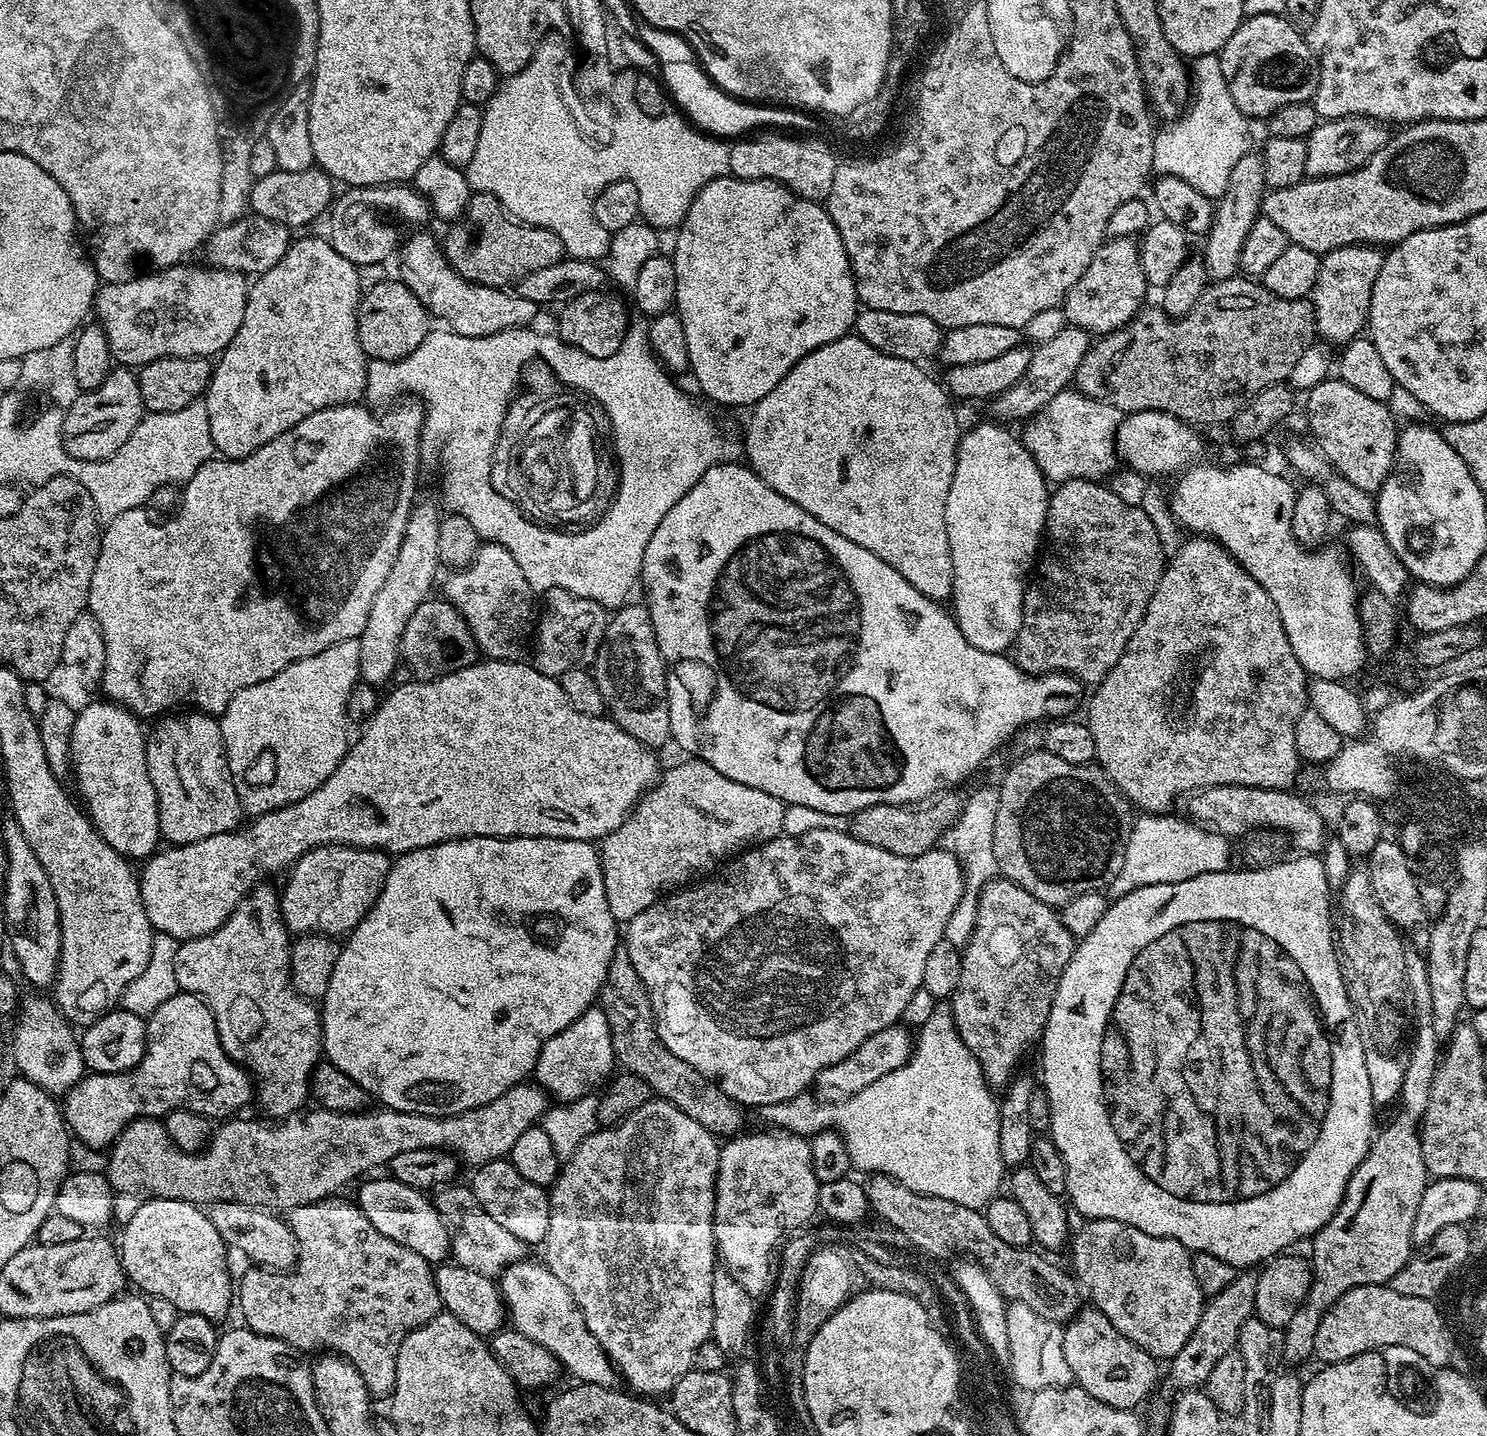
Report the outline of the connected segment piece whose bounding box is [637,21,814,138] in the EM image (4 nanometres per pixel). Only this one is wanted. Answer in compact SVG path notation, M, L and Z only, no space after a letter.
M639 21L637 23L637 39L644 48L648 48L660 64L661 81L669 92L671 99L680 104L681 111L689 121L701 131L718 138L736 138L751 132L754 128L766 126L780 126L782 130L796 128L810 130L814 126L813 120L807 111L795 109L791 106L762 105L743 101L739 97L730 95L717 86L709 78L708 73L696 59L696 53L689 46L688 41L676 32L656 28L652 23Z

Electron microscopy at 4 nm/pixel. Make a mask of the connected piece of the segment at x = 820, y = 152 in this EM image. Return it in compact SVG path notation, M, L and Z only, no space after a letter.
M792 134L778 135L782 136L737 139L730 147L729 173L743 180L777 180L802 198L827 201L838 157L820 140L795 140Z

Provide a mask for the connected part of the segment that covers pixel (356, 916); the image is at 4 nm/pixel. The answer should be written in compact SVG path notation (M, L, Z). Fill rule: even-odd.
M324 844L321 848L313 848L311 852L307 852L305 856L300 857L295 864L291 865L290 871L287 873L288 881L284 884L284 889L281 887L278 892L280 901L280 913L284 919L284 924L288 927L289 933L292 934L316 934L322 936L330 936L333 938L343 937L345 934L352 931L358 926L358 922L362 922L362 918L374 906L374 902L378 898L378 894L384 889L386 882L386 874L392 868L392 860L389 853L379 848L351 848L348 844Z

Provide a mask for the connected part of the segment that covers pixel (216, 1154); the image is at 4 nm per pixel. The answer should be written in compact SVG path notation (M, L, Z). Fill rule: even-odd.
M525 1082L516 1084L510 1090L506 1090L506 1094L502 1094L498 1098L494 1098L494 1102L486 1102L486 1106L478 1106L474 1110L466 1110L462 1114L454 1114L453 1116L423 1116L422 1114L414 1114L413 1112L399 1112L393 1108L377 1107L377 1112L373 1110L357 1110L354 1112L331 1112L322 1107L317 1107L316 1112L301 1111L299 1114L293 1114L275 1122L269 1122L267 1119L260 1120L236 1120L240 1118L228 1118L223 1121L224 1124L220 1129L211 1133L207 1144L198 1152L183 1152L175 1142L170 1138L170 1134L164 1129L163 1123L156 1118L141 1118L134 1120L132 1123L122 1130L122 1134L111 1145L108 1156L108 1168L106 1167L106 1175L108 1178L108 1187L112 1189L114 1195L112 1198L112 1220L117 1225L123 1226L127 1220L134 1218L134 1210L138 1210L138 1206L142 1206L148 1200L189 1200L191 1204L197 1206L207 1206L209 1204L251 1204L265 1210L291 1210L298 1206L306 1206L310 1202L318 1202L319 1200L327 1200L339 1188L347 1186L351 1180L359 1181L371 1168L380 1168L391 1165L394 1154L406 1154L406 1150L422 1150L423 1148L443 1148L445 1152L452 1153L453 1156L464 1160L471 1166L479 1166L490 1162L491 1160L503 1160L511 1153L514 1142L518 1142L518 1134L526 1134L526 1130L537 1127L540 1120L544 1117L545 1112L550 1107L550 1097L539 1084L535 1082Z

